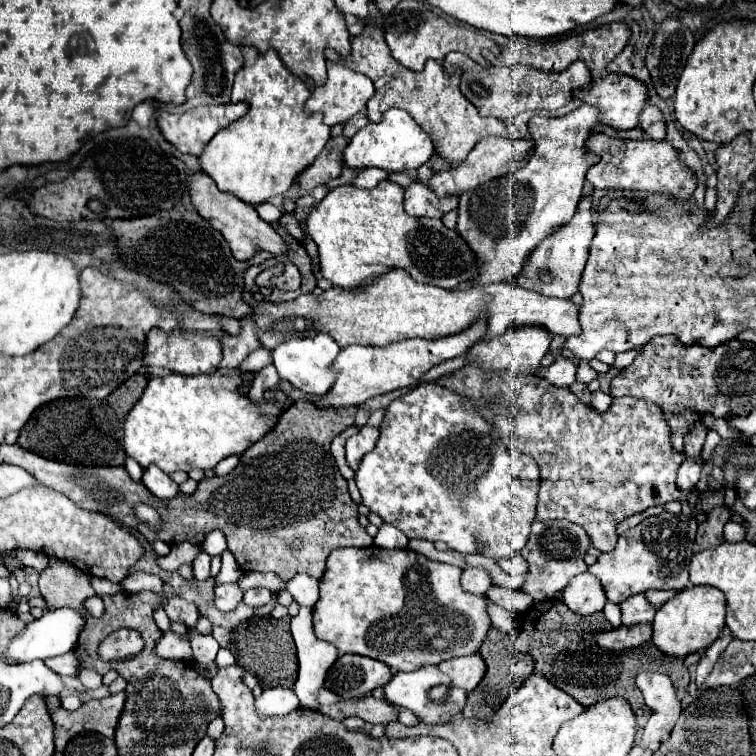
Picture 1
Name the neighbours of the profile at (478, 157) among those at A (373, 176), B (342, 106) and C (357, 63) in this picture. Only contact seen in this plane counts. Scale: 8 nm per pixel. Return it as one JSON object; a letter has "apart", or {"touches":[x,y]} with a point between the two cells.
{"A":"apart","B":"apart","C":{"touches":[475,146]}}

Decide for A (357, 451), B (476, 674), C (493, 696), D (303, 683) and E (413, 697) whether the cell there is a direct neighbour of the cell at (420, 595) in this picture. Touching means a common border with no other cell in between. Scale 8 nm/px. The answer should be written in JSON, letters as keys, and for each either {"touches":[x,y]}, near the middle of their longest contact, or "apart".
{"A":"apart","B":{"touches":[457,656]},"C":{"touches":[485,639]},"D":{"touches":[319,637]},"E":{"touches":[416,668]}}

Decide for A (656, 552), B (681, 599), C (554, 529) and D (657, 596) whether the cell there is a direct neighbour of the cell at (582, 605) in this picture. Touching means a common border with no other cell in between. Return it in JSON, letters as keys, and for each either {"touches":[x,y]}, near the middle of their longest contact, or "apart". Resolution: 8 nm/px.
{"A":{"touches":[599,582]},"B":"apart","C":{"touches":[571,579]},"D":"apart"}

